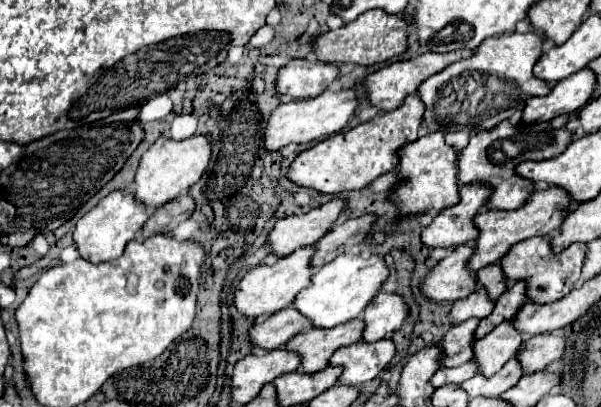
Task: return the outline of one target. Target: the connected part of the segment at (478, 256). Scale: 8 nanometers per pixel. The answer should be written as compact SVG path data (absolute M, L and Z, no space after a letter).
M548 187L548 189L536 191L534 195L530 195L528 201L524 203L524 207L518 207L514 211L498 211L498 209L480 211L474 219L480 235L476 239L474 255L468 261L470 271L478 271L486 265L492 265L492 263L500 261L500 257L508 253L508 247L512 247L512 245L516 245L524 239L530 239L530 237L536 237L536 235L542 237L542 235L548 235L548 233L556 231L560 227L562 217L566 215L566 211L570 211L572 207L576 207L576 205L570 203L570 197L562 189Z

